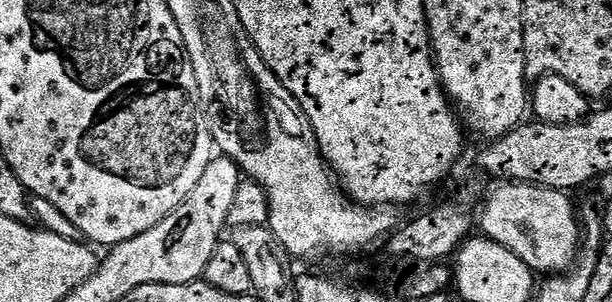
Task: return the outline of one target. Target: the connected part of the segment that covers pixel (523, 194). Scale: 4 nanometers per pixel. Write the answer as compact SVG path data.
M509 181L499 182L490 191L490 196L485 196L481 204L482 219L480 215L480 231L487 239L493 243L499 243L504 249L516 253L524 265L528 265L530 270L541 273L549 277L559 273L565 273L574 266L580 250L580 215L574 211L574 203L569 194L547 187L537 187L535 183L511 183Z

